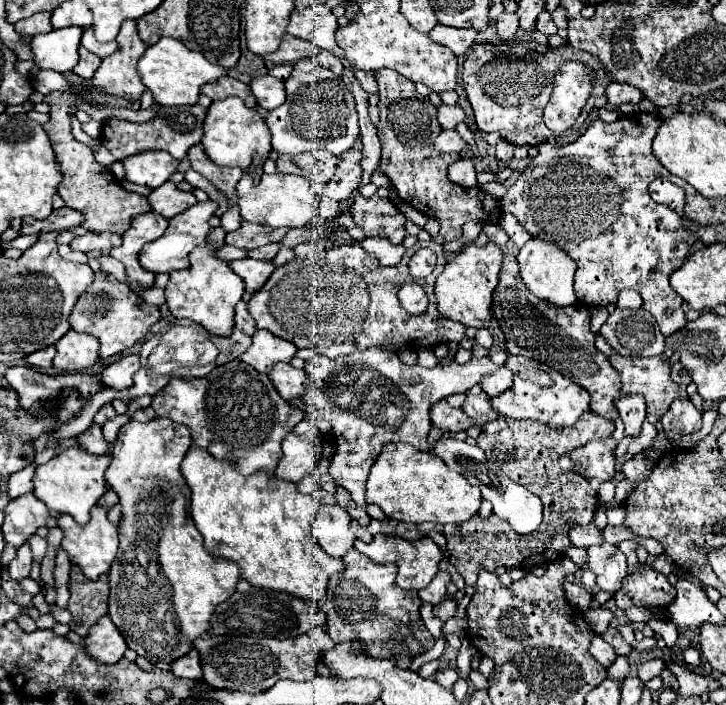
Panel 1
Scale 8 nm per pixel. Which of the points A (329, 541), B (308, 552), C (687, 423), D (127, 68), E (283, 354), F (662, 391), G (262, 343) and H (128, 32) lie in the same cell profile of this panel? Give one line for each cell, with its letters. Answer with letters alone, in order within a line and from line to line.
A
B
C
D H
E G
F

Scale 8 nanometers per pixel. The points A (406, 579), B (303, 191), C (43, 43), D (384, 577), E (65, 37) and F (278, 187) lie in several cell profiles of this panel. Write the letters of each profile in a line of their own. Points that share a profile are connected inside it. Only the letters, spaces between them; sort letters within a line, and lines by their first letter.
A
B F
C E
D

